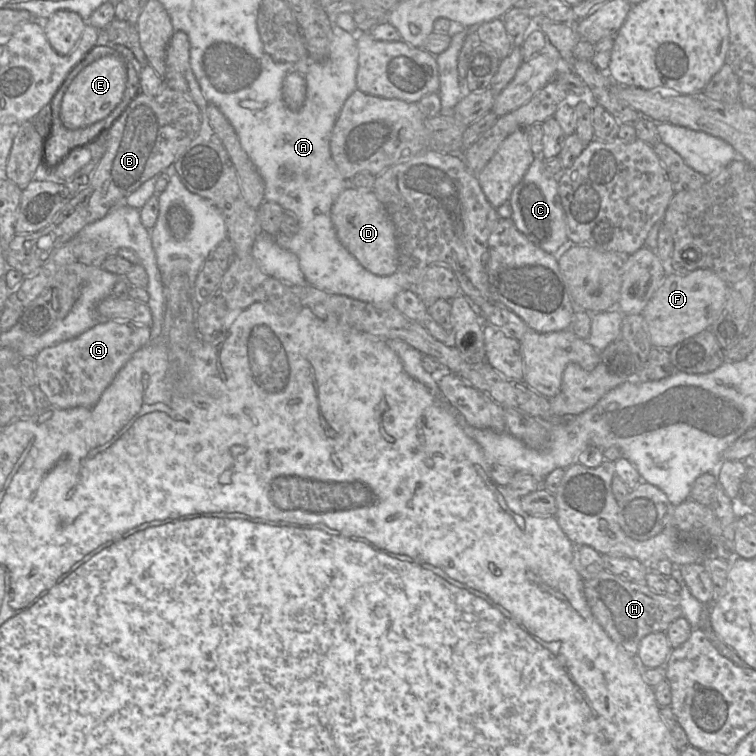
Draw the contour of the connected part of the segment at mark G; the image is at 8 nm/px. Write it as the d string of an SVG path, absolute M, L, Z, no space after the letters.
M100 321L71 340L43 349L34 359L36 385L60 409L92 405L131 357L150 339L149 326L130 321Z

